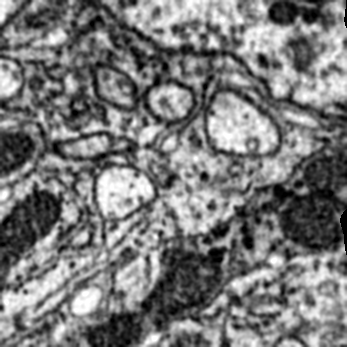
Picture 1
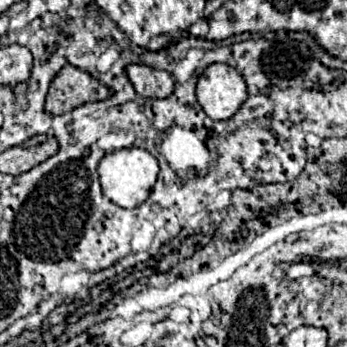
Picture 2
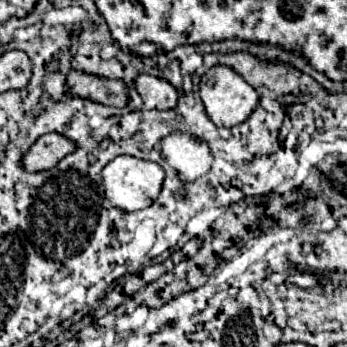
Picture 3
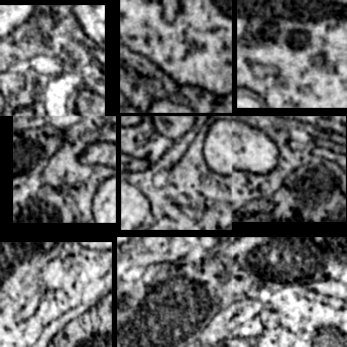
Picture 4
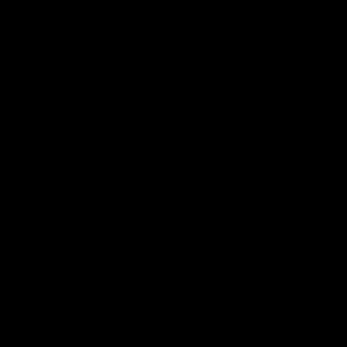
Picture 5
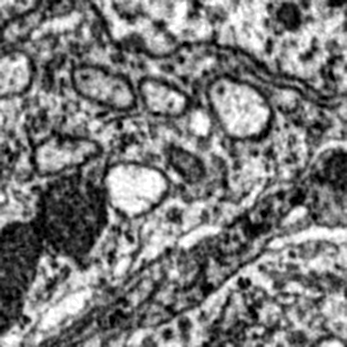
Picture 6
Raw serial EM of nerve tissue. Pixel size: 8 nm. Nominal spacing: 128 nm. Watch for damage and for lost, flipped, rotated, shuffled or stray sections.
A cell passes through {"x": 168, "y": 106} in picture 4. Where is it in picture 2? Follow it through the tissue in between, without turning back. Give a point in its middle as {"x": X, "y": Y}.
{"x": 150, "y": 83}

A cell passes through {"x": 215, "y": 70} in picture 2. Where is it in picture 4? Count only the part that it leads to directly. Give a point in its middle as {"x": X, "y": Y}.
{"x": 256, "y": 153}

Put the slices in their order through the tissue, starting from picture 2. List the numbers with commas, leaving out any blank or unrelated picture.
2, 3, 6, 1, 4

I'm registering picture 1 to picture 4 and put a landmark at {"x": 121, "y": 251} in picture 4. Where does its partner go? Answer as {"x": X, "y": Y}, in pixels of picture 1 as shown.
{"x": 132, "y": 227}

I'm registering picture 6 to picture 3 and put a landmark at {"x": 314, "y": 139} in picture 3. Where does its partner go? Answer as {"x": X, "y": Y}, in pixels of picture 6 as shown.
{"x": 314, "y": 135}

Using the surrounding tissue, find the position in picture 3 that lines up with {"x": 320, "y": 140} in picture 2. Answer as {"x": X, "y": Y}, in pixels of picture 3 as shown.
{"x": 318, "y": 141}

